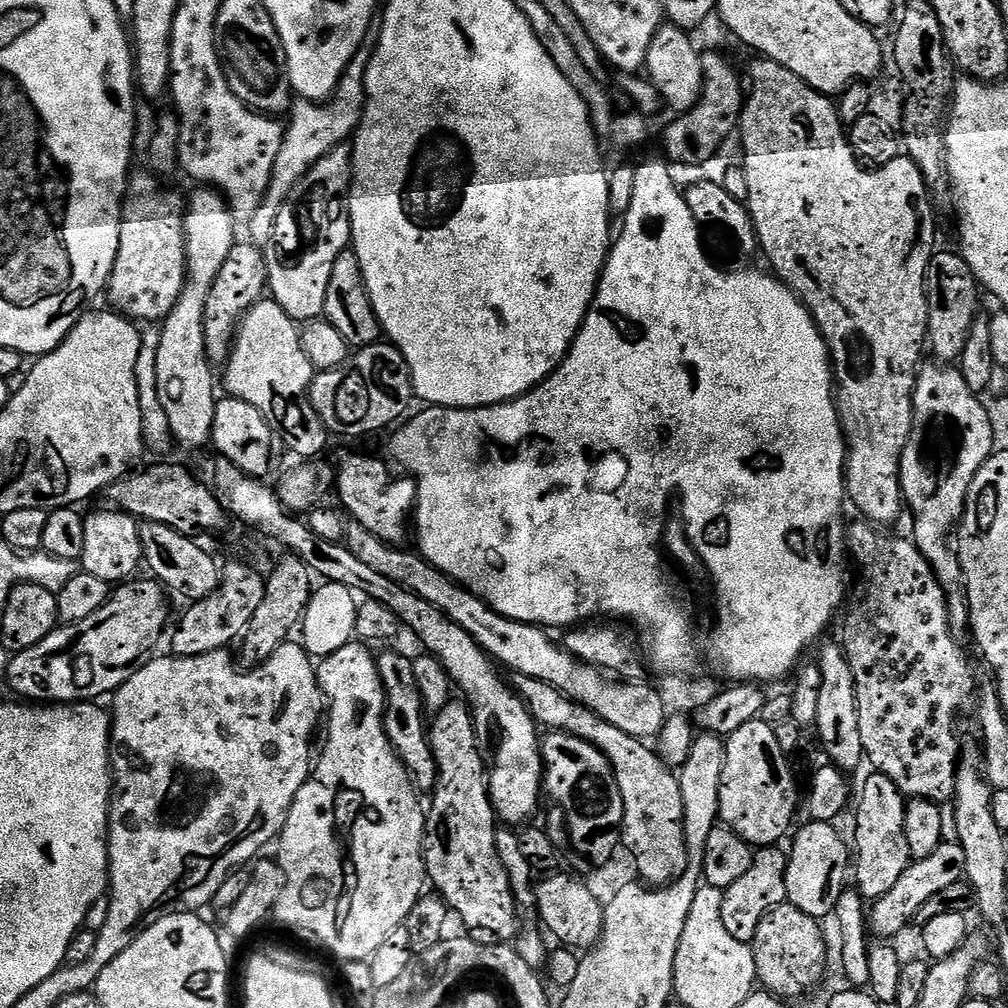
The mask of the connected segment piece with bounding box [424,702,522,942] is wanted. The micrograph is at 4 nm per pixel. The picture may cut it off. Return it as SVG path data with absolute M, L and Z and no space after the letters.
M449 702L442 711L435 713L430 724L430 739L436 769L440 775L436 779L436 790L431 793L432 808L427 809L424 821L424 871L427 879L436 883L435 891L448 904L453 913L460 915L460 920L468 928L477 928L480 932L489 932L492 936L500 936L501 941L508 942L517 935L521 927L521 909L516 907L514 890L510 886L510 878L498 858L496 849L496 833L498 817L492 807L492 799L488 793L488 772L486 756L480 753L480 744L476 741L477 721L474 712L467 703Z

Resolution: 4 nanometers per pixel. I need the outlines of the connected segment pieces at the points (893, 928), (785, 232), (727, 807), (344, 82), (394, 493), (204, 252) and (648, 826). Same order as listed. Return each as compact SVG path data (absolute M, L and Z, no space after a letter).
M959 842L955 844L940 844L930 858L921 860L912 860L907 870L898 878L898 886L890 890L890 894L883 896L881 900L875 901L870 908L870 928L877 937L892 938L896 936L909 923L915 921L918 910L934 898L941 890L946 890L946 886L954 886L954 882L965 879L964 871L966 870L966 850L962 850Z
M756 58L748 68L748 76L752 85L747 85L744 97L744 110L740 114L738 140L744 143L744 161L742 167L746 174L748 199L746 207L752 217L752 226L756 230L759 251L764 251L766 259L772 263L771 271L796 293L798 299L806 305L812 319L820 328L824 341L828 343L828 351L834 369L834 395L836 412L840 415L840 426L844 429L846 441L846 496L860 512L865 521L876 526L888 526L905 511L904 488L900 485L900 463L904 452L912 438L912 395L916 389L916 373L921 367L920 355L926 352L928 334L928 267L932 261L932 253L936 244L936 220L930 213L920 212L916 208L928 208L932 200L928 197L930 185L924 179L922 170L916 163L901 154L888 164L881 164L875 170L869 170L858 159L848 142L846 125L840 119L840 109L832 104L827 95L814 90L802 78L798 78L790 70L786 70L778 62L767 58Z
M762 719L746 722L742 730L734 730L734 734L726 737L720 787L720 820L723 827L734 830L738 838L757 847L773 847L782 836L791 831L790 826L798 802L798 790L789 760L791 759L788 753L782 750L778 743L775 727Z
M380 20L370 22L370 30L366 30L366 38L362 38L362 46L358 46L358 54L346 66L342 78L338 82L336 91L329 100L317 102L314 100L293 99L290 105L290 115L286 120L286 131L282 150L278 150L278 162L274 162L274 170L270 178L270 186L264 195L264 201L252 220L247 221L246 228L251 243L257 246L271 245L274 238L274 222L278 222L278 210L282 210L282 202L290 198L290 190L309 170L330 150L334 150L342 143L351 141L354 133L360 126L364 116L364 99L366 98L366 70L370 66L370 58L380 40Z
M356 452L342 457L340 465L335 465L334 468L334 488L337 493L340 491L341 502L339 501L339 503L343 509L366 530L384 540L385 543L395 546L403 545L404 535L407 532L409 535L410 521L413 519L418 497L417 481L412 478L404 479L408 480L391 480L388 477L388 468L382 461L375 460L372 456L359 456Z
M200 190L196 192L186 204L184 217L184 237L188 251L188 281L184 284L182 298L170 310L170 314L162 322L159 329L160 341L158 342L158 398L166 410L166 419L170 422L172 439L177 445L185 444L188 448L200 448L207 445L212 439L214 426L214 410L218 393L216 384L212 381L214 365L208 359L206 338L204 337L204 303L214 286L214 278L218 278L218 270L222 270L222 262L226 262L226 254L230 254L233 244L237 243L237 221L234 219L228 201L216 190Z
M513 675L510 683L518 695L524 699L524 705L532 711L537 725L544 727L545 724L552 732L567 732L570 736L582 738L595 746L611 762L618 778L618 790L622 790L624 807L622 844L630 850L630 854L634 854L634 858L638 861L640 880L648 886L663 886L675 882L688 865L688 851L684 837L684 802L679 775L665 764L655 747L647 748L649 745L643 739L631 737L625 730L618 730L616 726L612 726L610 722L604 721L598 714L591 712L586 705L576 703L554 686L538 681L537 678L520 675Z

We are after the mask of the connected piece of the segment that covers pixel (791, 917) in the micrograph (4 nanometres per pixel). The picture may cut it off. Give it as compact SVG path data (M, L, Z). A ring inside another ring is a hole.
M785 902L770 910L770 914L762 918L758 934L751 942L757 981L768 992L781 998L800 996L810 991L826 976L828 951L824 934L821 921L815 920L810 914L802 914L802 910L792 904Z

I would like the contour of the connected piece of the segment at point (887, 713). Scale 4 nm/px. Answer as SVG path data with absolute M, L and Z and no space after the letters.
M859 522L860 524L849 523L846 528L846 548L856 559L856 564L861 568L860 585L856 589L851 589L850 603L847 605L848 617L844 620L844 640L842 647L848 661L850 670L854 670L854 682L856 683L856 693L858 694L858 726L862 733L862 746L867 763L873 764L875 771L879 775L890 778L894 786L903 792L905 797L917 800L935 800L937 802L948 802L956 794L956 765L958 757L962 751L961 745L956 745L956 711L967 702L972 696L972 676L968 673L968 664L964 661L964 656L960 653L960 648L956 645L956 640L951 636L948 622L948 605L944 591L940 589L938 578L926 562L926 558L918 550L916 541L904 536L887 536L887 531L877 530L871 523Z

